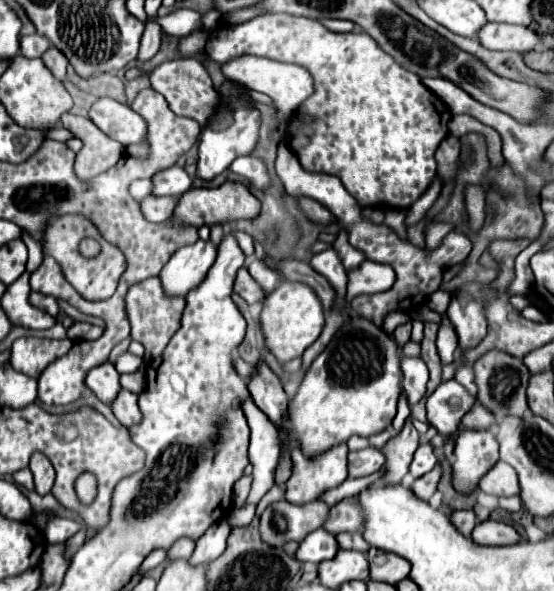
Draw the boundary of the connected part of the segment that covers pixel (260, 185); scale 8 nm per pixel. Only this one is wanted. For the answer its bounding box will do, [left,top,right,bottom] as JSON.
[230,155,270,191]

